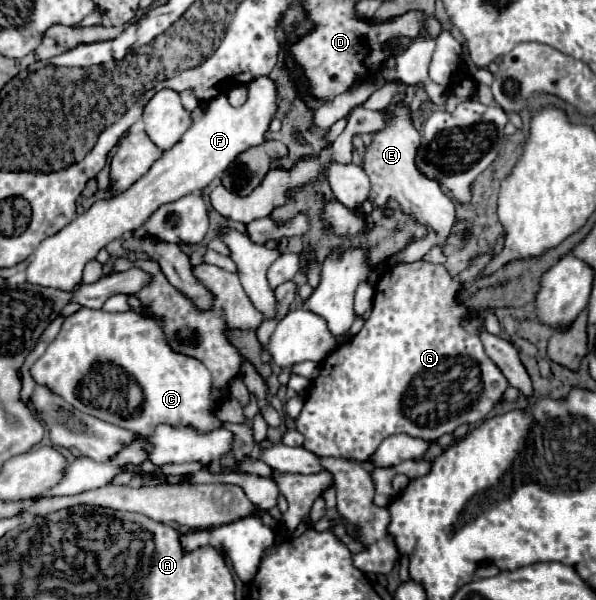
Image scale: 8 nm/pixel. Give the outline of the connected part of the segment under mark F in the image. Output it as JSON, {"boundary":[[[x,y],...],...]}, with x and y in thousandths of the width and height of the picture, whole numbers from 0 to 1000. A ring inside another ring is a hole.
{"boundary":[[[448,125],[431,128],[428,135],[418,138],[418,162],[404,178],[388,178],[378,158],[367,158],[367,162],[354,165],[351,175],[347,175],[344,192],[334,195],[287,248],[273,252],[273,262],[267,262],[267,268],[260,268],[260,275],[250,282],[250,288],[243,288],[213,318],[206,318],[200,325],[190,325],[183,332],[163,335],[149,352],[143,352],[139,358],[129,358],[126,368],[116,372],[109,382],[102,382],[99,388],[72,398],[69,408],[62,412],[62,418],[55,422],[52,438],[42,448],[45,468],[55,472],[55,475],[65,475],[65,478],[89,478],[89,482],[106,482],[106,485],[129,482],[136,475],[136,458],[139,458],[143,438],[159,432],[166,415],[173,415],[190,398],[200,398],[200,395],[233,382],[233,375],[240,375],[247,368],[247,362],[253,362],[253,355],[260,355],[270,342],[290,338],[290,335],[297,335],[300,328],[307,328],[314,322],[331,322],[341,312],[347,312],[357,298],[371,295],[374,285],[384,278],[384,272],[401,255],[414,252],[418,245],[438,242],[445,235],[445,225],[451,218],[455,202],[461,198],[461,188],[465,188],[465,135],[448,128]]]}

